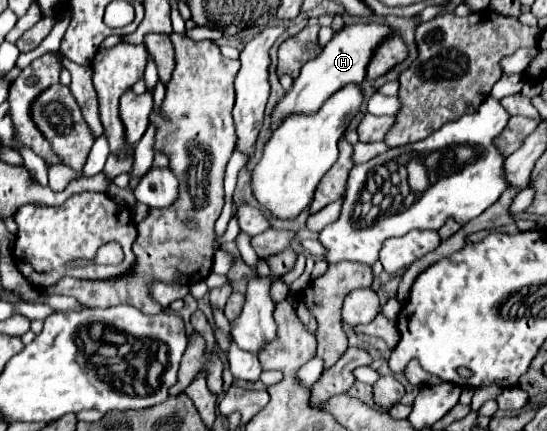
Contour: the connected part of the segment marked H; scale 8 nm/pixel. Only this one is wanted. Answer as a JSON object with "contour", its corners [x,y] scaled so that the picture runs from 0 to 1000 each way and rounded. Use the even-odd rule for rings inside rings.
{"contour":[[[645,56],[627,65],[620,79],[605,88],[605,97],[587,116],[587,125],[572,139],[565,139],[554,158],[550,172],[539,181],[536,200],[521,223],[506,237],[506,246],[495,260],[495,306],[532,265],[576,265],[605,218],[623,209],[634,195],[656,195],[667,181],[667,158],[671,144],[678,139],[678,125],[686,107],[704,88],[715,84],[718,74],[707,60],[697,56]]]}

